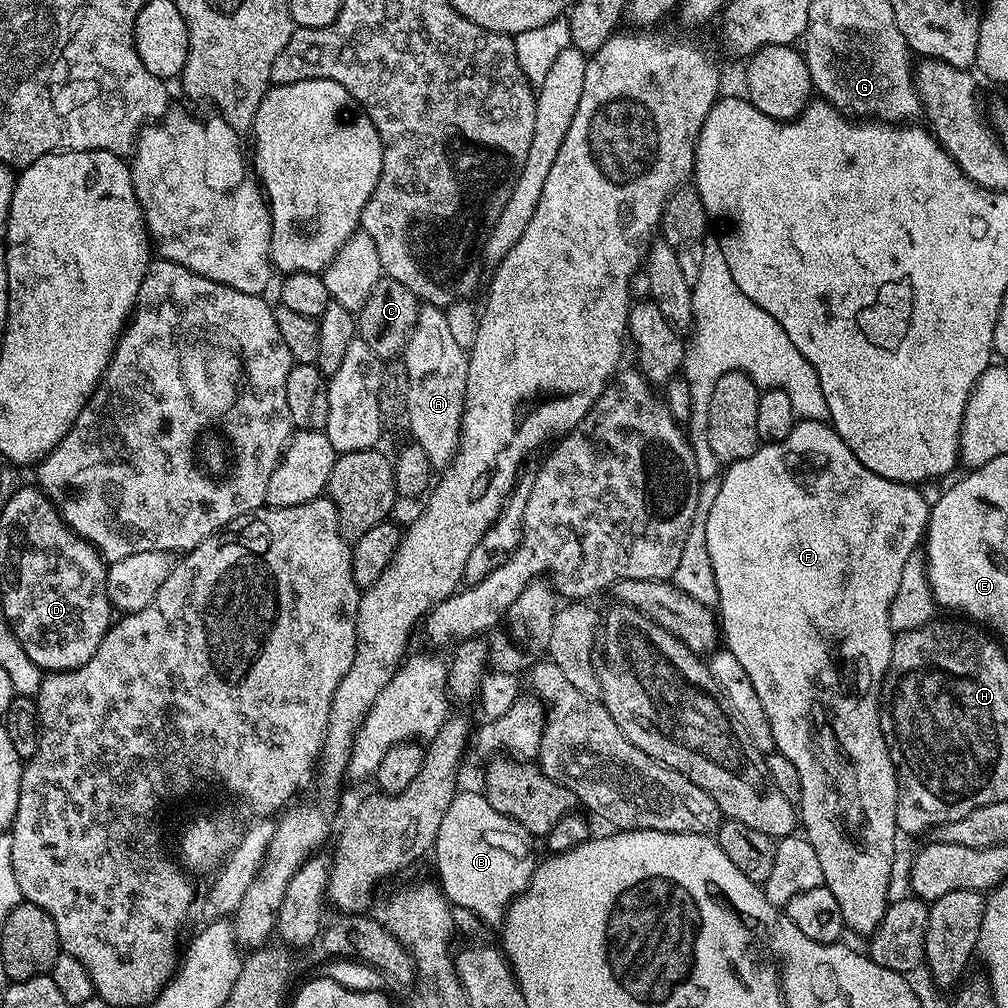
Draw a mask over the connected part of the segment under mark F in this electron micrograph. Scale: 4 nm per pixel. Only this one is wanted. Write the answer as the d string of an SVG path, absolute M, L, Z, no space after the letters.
M800 420L792 427L786 438L764 442L756 452L740 461L729 463L723 469L718 496L706 519L706 550L713 568L714 582L717 583L718 627L722 633L722 644L730 654L738 658L738 663L746 670L755 693L766 712L766 718L773 732L776 743L775 751L781 752L798 770L802 781L802 794L798 801L798 820L802 825L803 835L807 836L810 846L818 854L818 863L822 865L823 887L834 894L838 901L838 910L842 910L844 927L849 933L864 932L870 934L882 922L890 903L888 887L893 887L890 878L890 866L898 863L896 857L896 836L898 829L895 822L895 810L898 801L898 782L896 767L890 758L886 738L880 725L880 687L884 684L884 675L890 666L894 631L890 624L890 604L898 591L902 568L912 552L921 547L928 531L930 500L920 493L915 484L894 482L866 470L858 458L842 442L842 438L832 429L831 423L822 420Z

